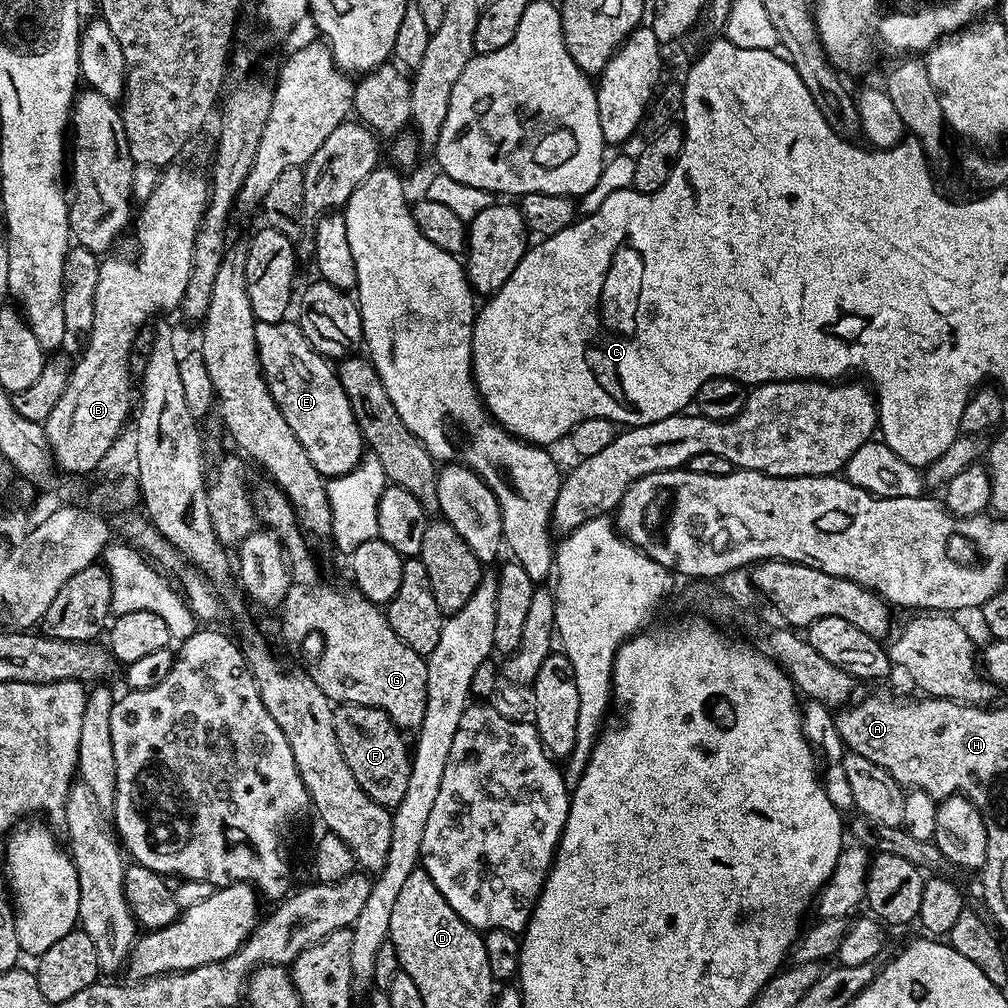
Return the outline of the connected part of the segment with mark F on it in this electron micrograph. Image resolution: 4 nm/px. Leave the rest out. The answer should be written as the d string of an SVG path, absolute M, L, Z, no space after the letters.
M342 704L333 711L332 717L342 758L346 758L346 766L350 766L354 782L358 782L358 786L362 786L362 790L374 802L394 810L406 795L406 782L410 782L412 765L410 748L404 745L401 730L384 710L370 706Z

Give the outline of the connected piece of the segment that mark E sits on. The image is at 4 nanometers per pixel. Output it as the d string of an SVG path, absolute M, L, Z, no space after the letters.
M285 318L278 322L257 323L256 349L260 373L264 375L278 410L302 444L306 457L321 476L341 476L354 470L365 459L364 436L354 418L346 390L342 390L337 369L316 353L312 343L302 334L299 323L292 321L291 324L290 321Z

